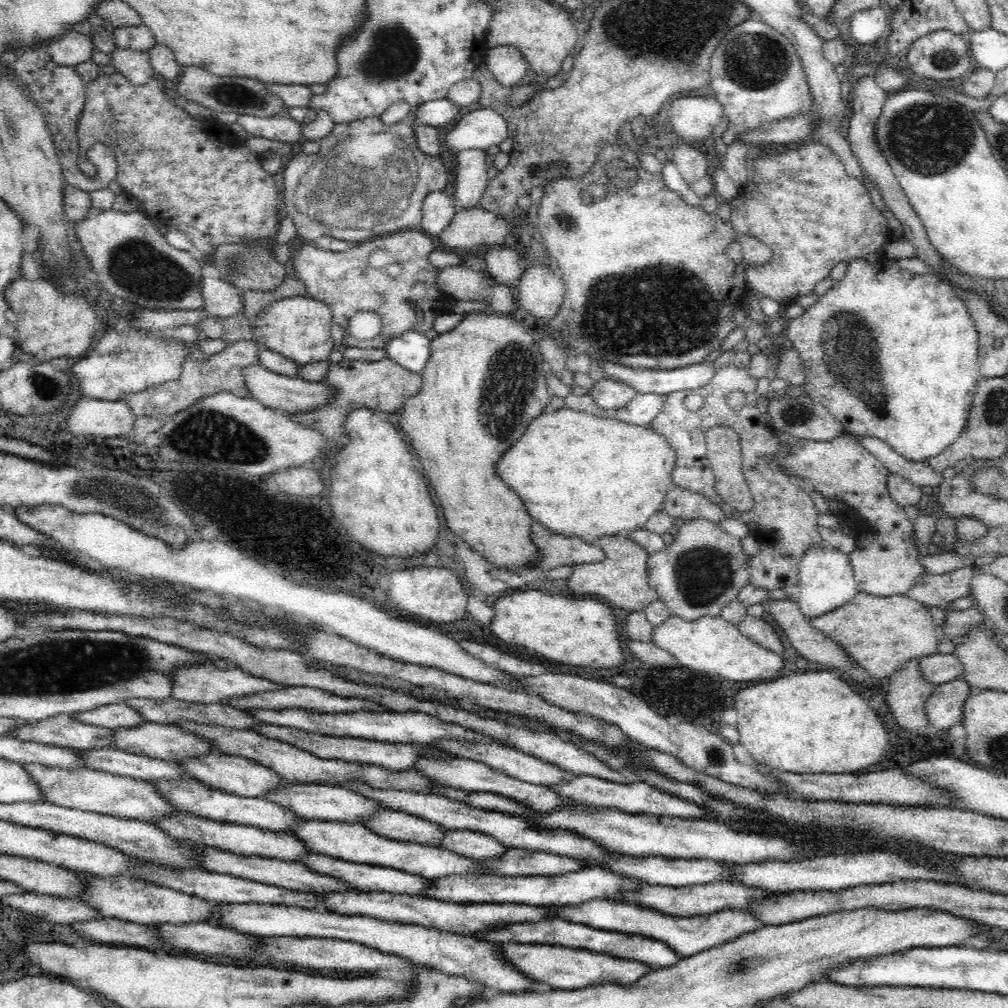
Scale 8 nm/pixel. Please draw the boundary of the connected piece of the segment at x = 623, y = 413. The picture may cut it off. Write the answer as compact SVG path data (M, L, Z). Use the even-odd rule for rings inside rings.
M638 393L626 406L614 410L612 416L620 422L646 426L662 410L662 402L664 395Z

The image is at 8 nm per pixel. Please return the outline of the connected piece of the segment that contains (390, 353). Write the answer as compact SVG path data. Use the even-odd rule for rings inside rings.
M406 330L388 338L382 349L392 362L412 372L421 373L430 354L430 339L416 330Z

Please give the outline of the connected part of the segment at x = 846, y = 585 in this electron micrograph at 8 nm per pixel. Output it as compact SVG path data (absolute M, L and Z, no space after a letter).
M810 546L798 562L798 607L805 617L814 618L847 604L859 592L850 555L834 547Z

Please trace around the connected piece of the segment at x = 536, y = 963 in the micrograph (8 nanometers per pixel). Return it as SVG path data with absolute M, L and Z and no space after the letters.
M500 943L502 955L528 979L544 984L550 989L576 990L602 984L632 985L640 982L652 969L640 961L615 958L610 954L598 954L591 950L566 948L540 944Z

